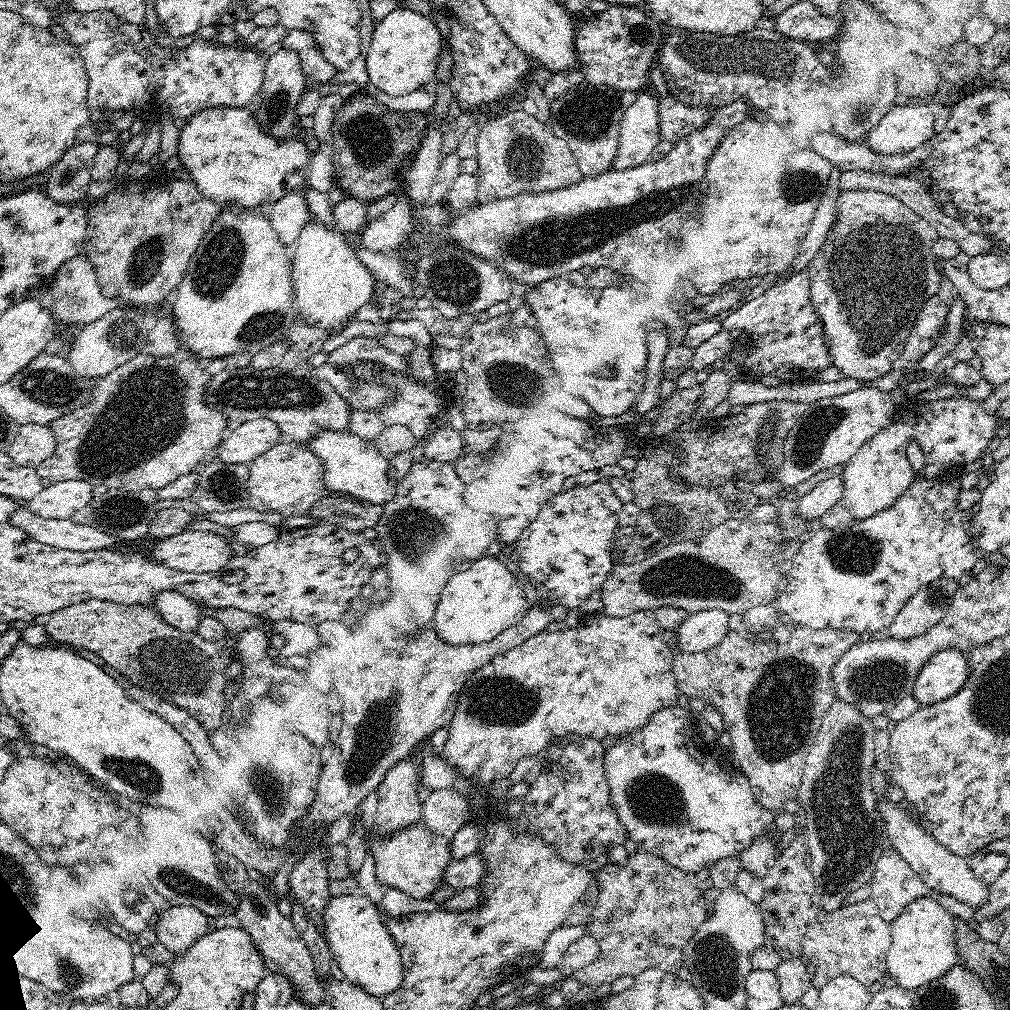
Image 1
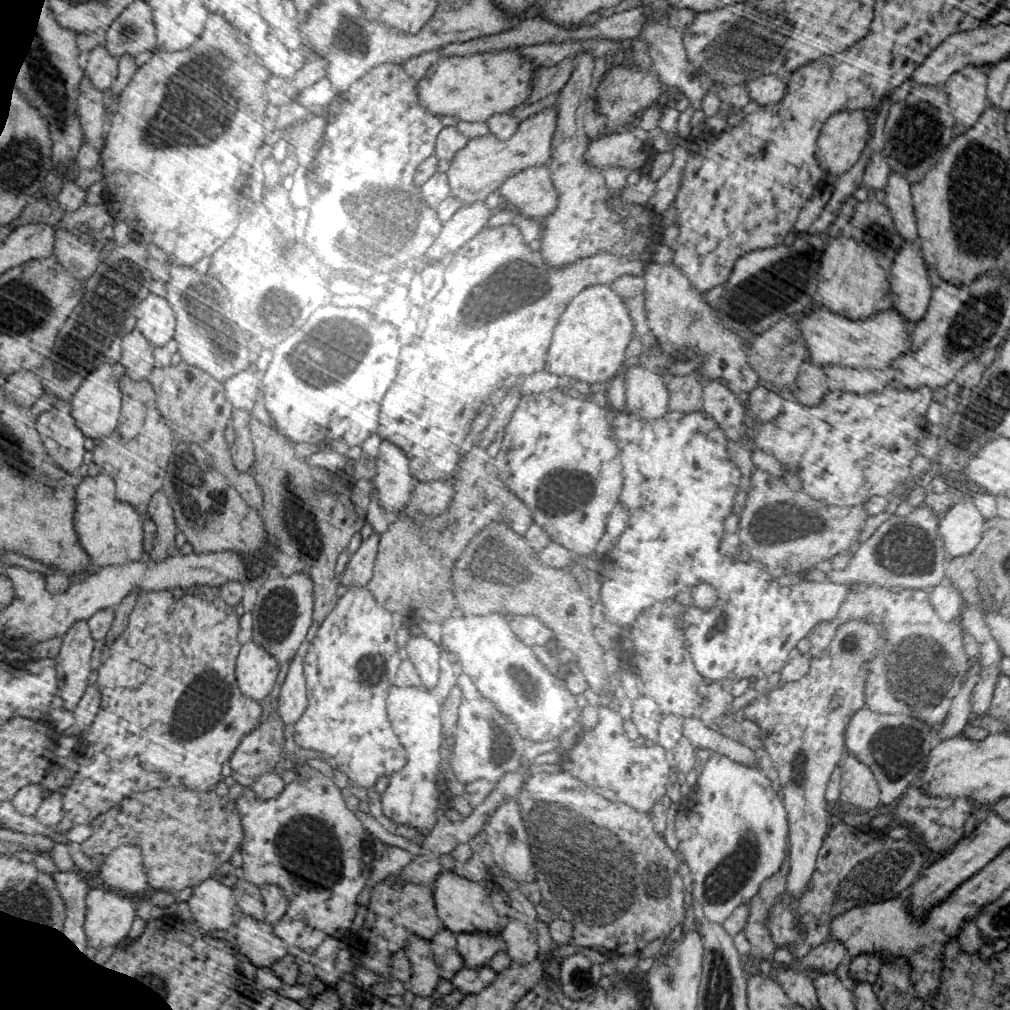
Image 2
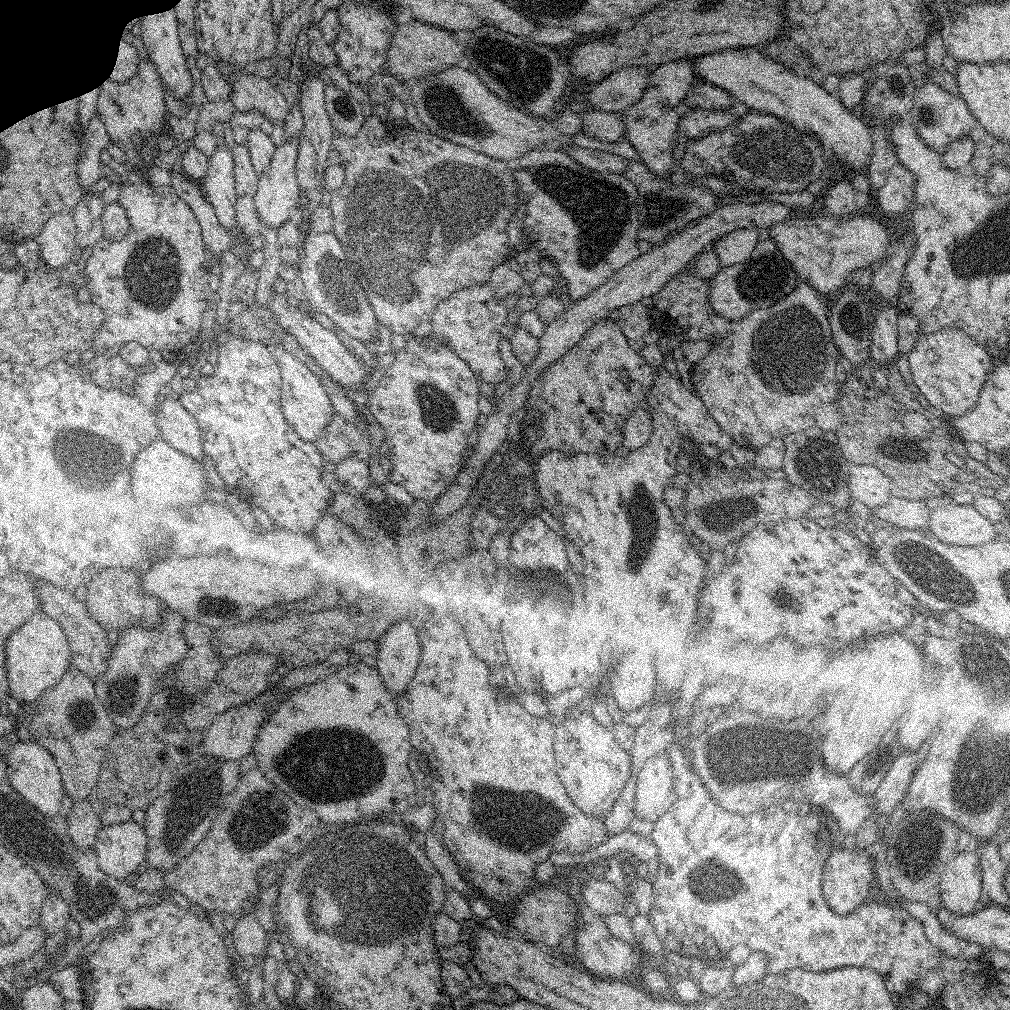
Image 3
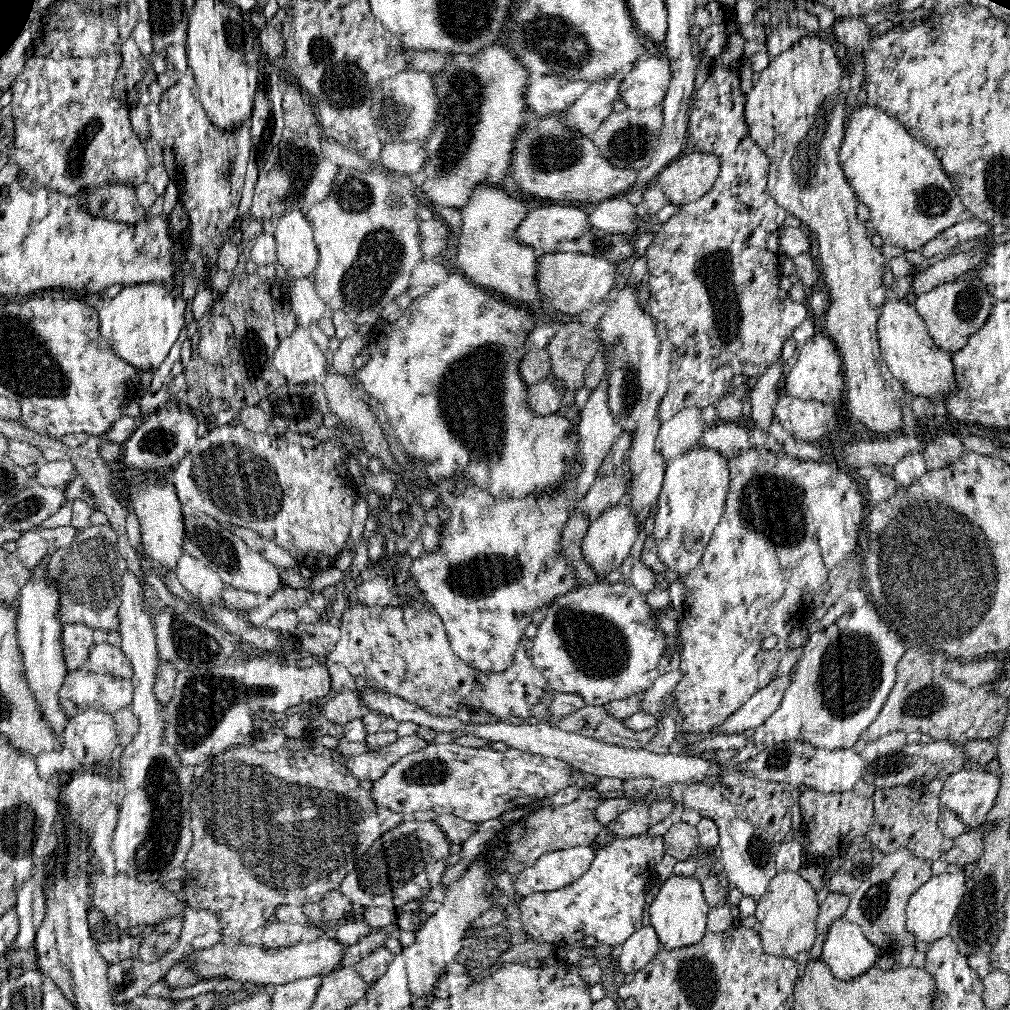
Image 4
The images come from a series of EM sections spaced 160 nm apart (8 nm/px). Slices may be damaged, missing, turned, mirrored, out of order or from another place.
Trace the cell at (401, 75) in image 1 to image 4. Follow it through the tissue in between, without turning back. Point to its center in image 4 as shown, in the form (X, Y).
(141, 325)

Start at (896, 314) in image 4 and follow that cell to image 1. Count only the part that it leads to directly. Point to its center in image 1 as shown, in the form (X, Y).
(355, 934)

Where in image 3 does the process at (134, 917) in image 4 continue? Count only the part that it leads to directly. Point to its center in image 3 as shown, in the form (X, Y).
(417, 48)

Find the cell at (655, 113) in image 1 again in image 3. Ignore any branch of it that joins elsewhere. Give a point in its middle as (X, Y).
(732, 248)

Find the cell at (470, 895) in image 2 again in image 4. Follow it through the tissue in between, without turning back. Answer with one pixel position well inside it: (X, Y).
(275, 966)

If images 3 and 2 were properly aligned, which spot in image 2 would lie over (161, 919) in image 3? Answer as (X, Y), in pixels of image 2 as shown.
(186, 239)

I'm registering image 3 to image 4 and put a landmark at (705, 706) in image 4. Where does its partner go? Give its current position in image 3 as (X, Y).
(440, 649)

